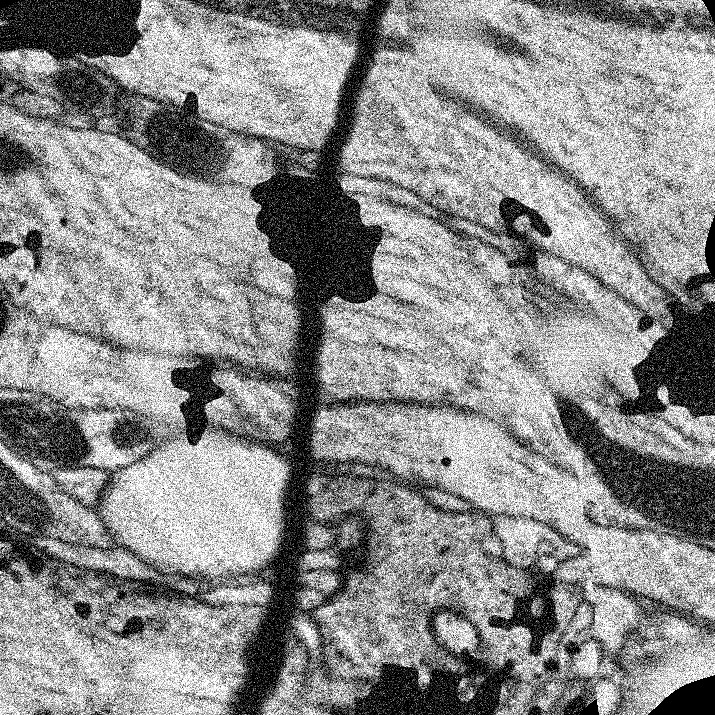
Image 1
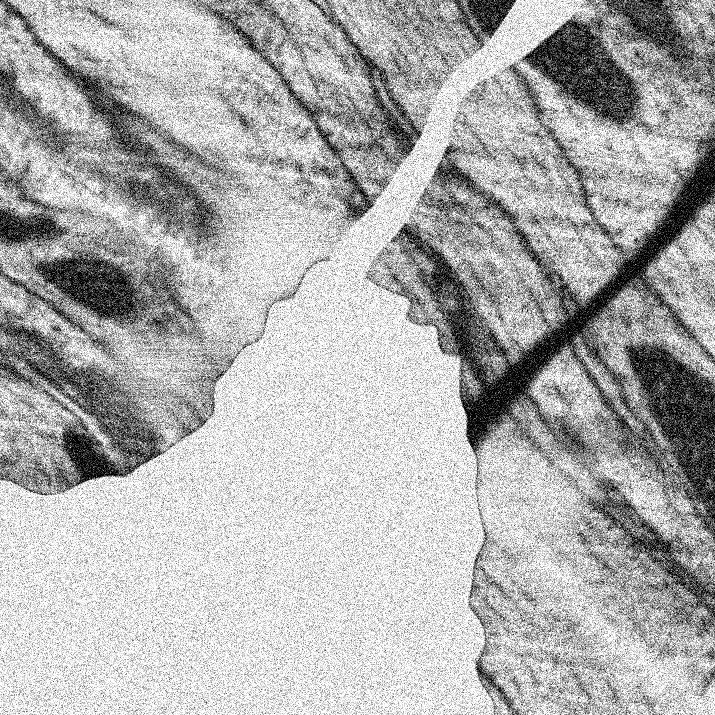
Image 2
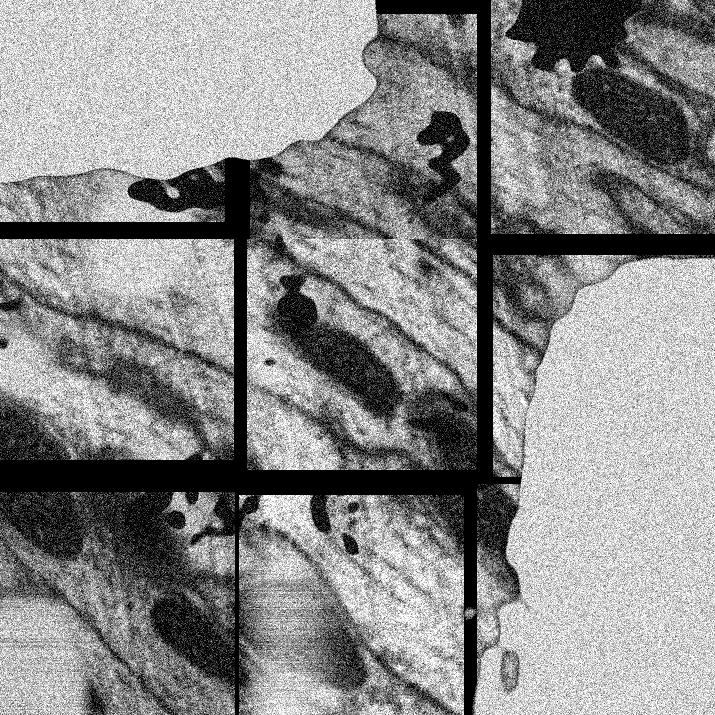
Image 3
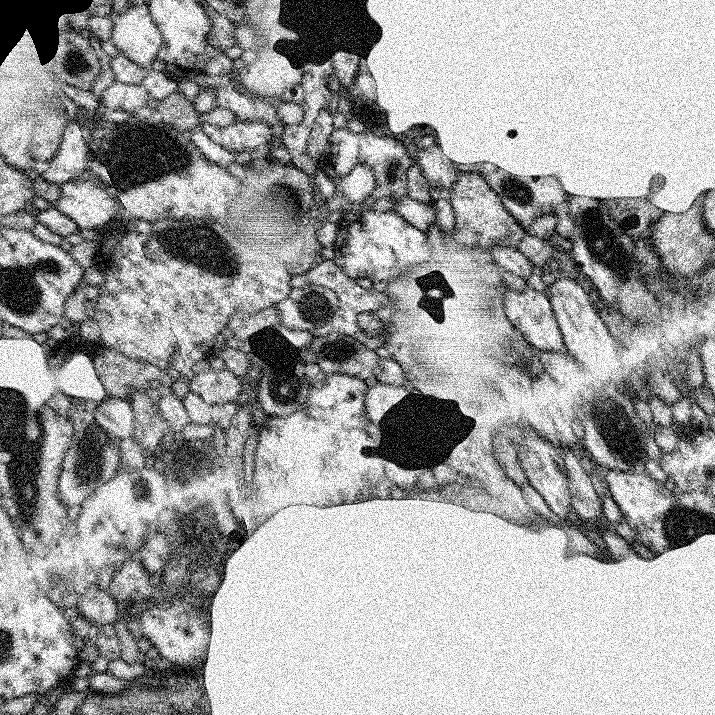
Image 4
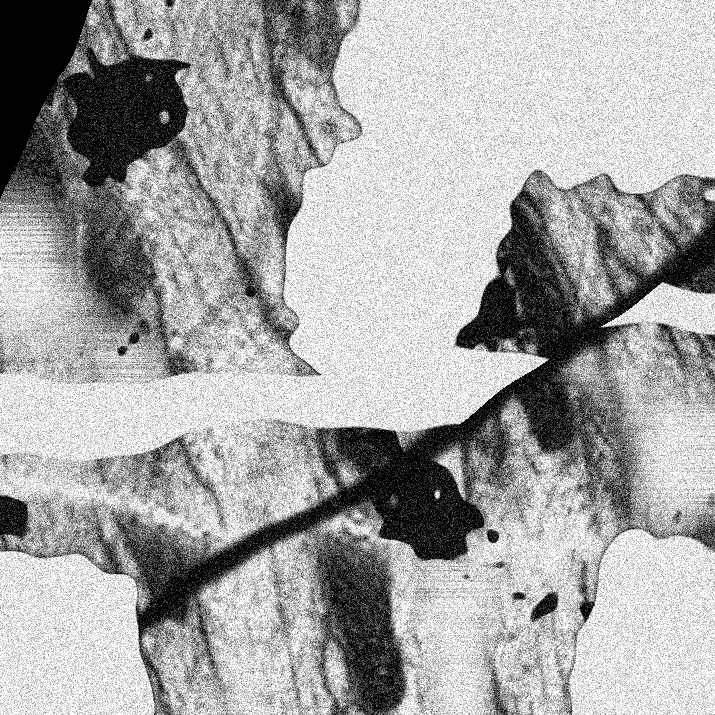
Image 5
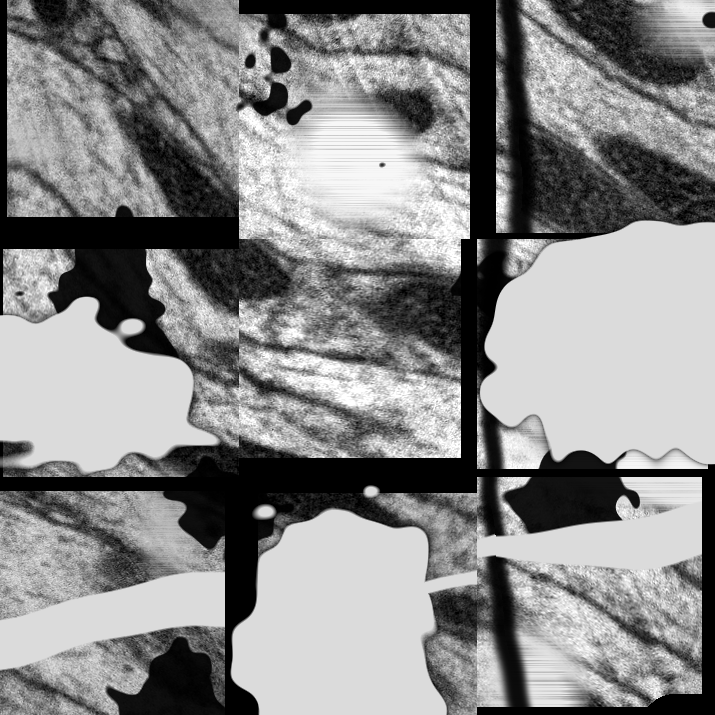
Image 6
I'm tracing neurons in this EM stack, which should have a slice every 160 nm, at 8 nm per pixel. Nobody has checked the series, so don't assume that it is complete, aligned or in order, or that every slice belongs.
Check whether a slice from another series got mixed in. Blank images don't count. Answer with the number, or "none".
4

